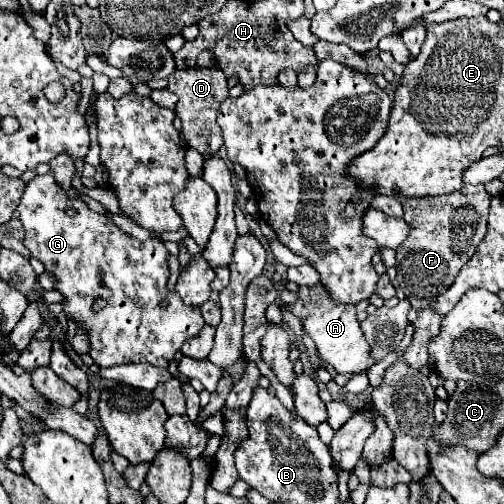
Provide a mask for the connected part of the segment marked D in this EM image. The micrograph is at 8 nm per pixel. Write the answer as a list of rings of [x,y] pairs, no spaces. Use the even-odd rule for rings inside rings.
[[[211,66],[211,68],[185,68],[185,70],[175,70],[169,78],[167,78],[167,88],[177,94],[177,118],[181,120],[183,128],[181,128],[181,138],[187,142],[187,146],[191,146],[193,150],[197,150],[203,158],[211,158],[215,156],[221,146],[223,146],[223,138],[221,138],[221,128],[215,122],[217,110],[221,106],[221,102],[229,96],[229,86],[227,86],[227,78],[221,72],[221,68]]]

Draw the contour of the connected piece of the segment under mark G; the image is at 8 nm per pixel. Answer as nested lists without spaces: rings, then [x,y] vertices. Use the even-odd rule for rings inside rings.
[[[53,172],[45,176],[35,176],[17,206],[19,220],[25,228],[25,246],[33,258],[43,262],[45,272],[55,276],[55,290],[63,294],[63,312],[71,318],[77,328],[85,328],[89,336],[89,356],[99,368],[109,368],[119,362],[149,362],[155,368],[169,368],[169,362],[179,352],[187,338],[199,336],[205,320],[199,306],[185,306],[177,292],[167,290],[167,256],[163,242],[157,238],[139,242],[115,226],[107,216],[93,212],[82,199],[69,198],[65,190],[55,182]],[[67,208],[75,210],[75,216],[65,214]],[[97,298],[105,300],[105,308],[93,310]],[[169,298],[169,306],[161,308],[159,302]]]

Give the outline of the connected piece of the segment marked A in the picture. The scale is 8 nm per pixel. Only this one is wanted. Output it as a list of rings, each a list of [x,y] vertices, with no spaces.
[[[321,282],[315,286],[301,286],[297,302],[287,308],[301,320],[319,354],[333,366],[337,374],[363,374],[373,364],[377,364],[377,360],[371,358],[371,346],[363,336],[359,320],[355,318],[355,304],[333,302]]]

